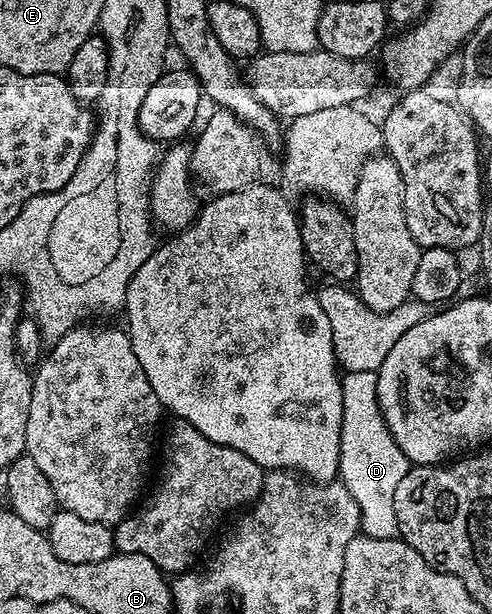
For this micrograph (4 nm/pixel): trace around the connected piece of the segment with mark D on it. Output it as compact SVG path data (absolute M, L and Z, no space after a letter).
M376 371L347 372L341 377L342 384L342 436L340 437L339 481L354 496L360 513L360 528L372 538L394 538L398 535L398 516L394 516L394 491L402 476L410 469L408 457L398 448L390 428L382 414L378 400L378 376Z

